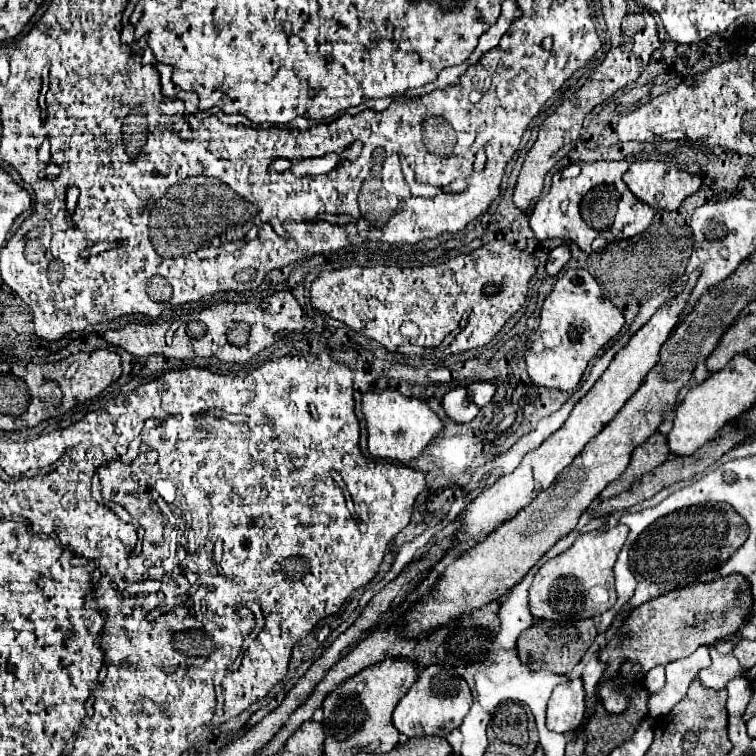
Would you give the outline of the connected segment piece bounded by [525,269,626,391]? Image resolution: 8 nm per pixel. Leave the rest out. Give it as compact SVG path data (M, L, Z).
M568 269L556 281L552 293L542 305L540 327L531 333L527 341L531 344L540 339L546 345L544 351L525 355L526 369L536 385L560 391L574 389L596 353L620 333L626 321L624 313L612 305L612 301L602 297L600 291L600 285L596 285L596 279L586 269Z

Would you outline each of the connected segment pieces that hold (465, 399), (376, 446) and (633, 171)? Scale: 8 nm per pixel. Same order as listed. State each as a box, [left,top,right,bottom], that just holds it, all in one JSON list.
[[442,387,480,423],[362,389,444,463],[624,161,702,211]]

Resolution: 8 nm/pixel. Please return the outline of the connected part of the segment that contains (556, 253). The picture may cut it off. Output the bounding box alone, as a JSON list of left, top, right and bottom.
[546,245,570,275]

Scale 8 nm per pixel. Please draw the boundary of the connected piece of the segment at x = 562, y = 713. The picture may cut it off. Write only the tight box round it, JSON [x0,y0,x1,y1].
[546,679,584,733]

